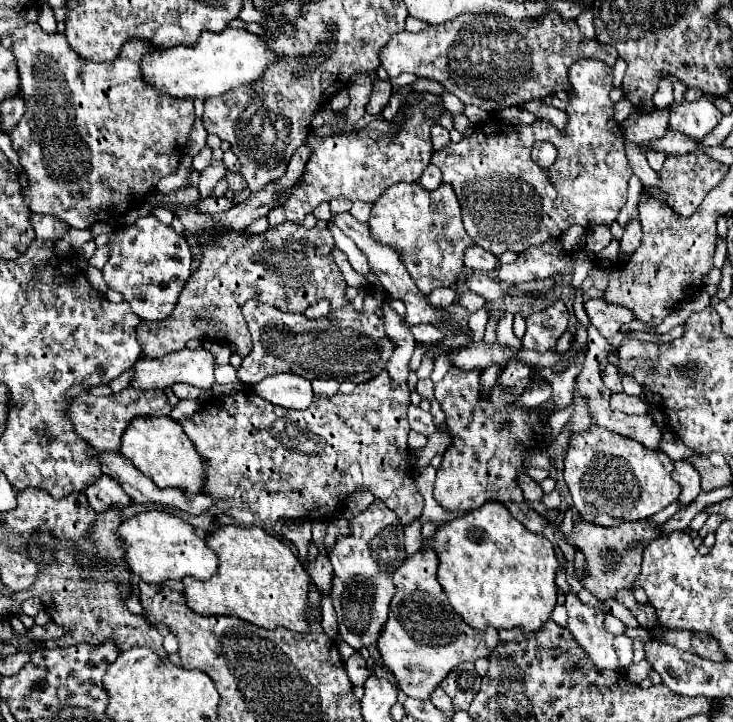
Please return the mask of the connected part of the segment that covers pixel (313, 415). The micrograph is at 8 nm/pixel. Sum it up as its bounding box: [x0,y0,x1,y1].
[179,299,423,529]

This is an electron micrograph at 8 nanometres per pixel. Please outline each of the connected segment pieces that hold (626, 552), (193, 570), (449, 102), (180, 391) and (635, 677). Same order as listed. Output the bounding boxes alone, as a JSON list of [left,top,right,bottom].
[[567,521,659,601],[117,511,217,583],[441,93,465,115],[171,383,201,399],[627,661,651,683]]

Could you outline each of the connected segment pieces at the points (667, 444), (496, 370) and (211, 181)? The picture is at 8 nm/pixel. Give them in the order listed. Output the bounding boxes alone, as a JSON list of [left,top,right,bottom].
[[661,432,700,461],[481,363,501,393],[199,163,227,197]]

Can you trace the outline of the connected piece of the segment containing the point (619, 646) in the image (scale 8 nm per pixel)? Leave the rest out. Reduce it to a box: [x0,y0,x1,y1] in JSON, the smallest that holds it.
[613,635,633,669]

